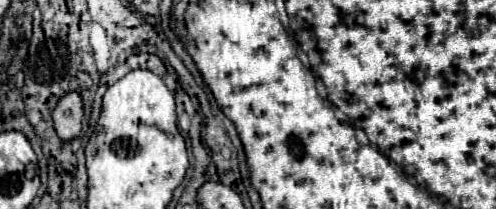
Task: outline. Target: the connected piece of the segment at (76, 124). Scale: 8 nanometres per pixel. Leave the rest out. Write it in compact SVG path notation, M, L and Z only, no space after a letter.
M69 91L69 95L61 97L61 103L57 103L53 111L53 123L55 133L63 141L71 141L79 137L81 123L83 123L83 99L81 93Z

